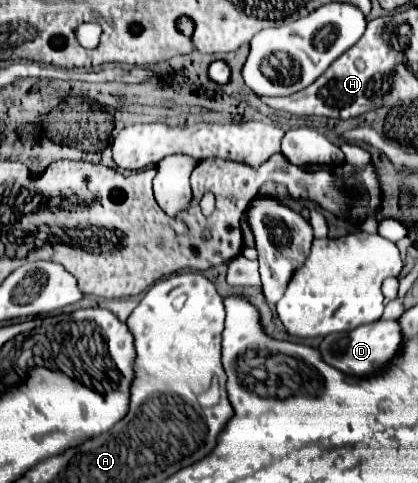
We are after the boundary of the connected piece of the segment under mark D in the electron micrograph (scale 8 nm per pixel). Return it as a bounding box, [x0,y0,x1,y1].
[318,320,402,376]

